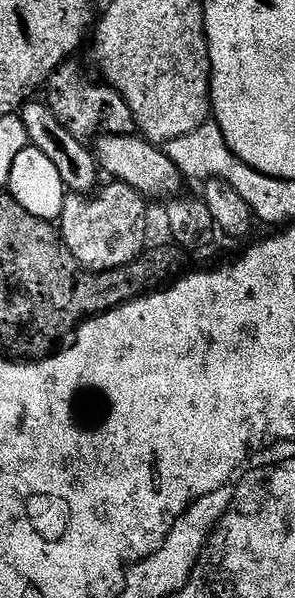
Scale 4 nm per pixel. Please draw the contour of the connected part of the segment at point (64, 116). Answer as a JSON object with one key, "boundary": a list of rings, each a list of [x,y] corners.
{"boundary":[[[66,62],[49,78],[47,85],[47,103],[51,114],[59,118],[59,123],[75,138],[89,142],[102,134],[106,136],[131,136],[137,132],[135,114],[127,106],[114,88],[100,79],[92,80],[85,76],[85,72],[74,62]]]}

